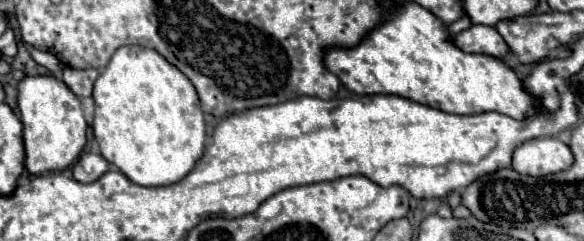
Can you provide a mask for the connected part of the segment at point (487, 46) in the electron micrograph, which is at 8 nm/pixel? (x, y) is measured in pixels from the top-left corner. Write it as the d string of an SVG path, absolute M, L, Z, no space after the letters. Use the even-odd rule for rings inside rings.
M472 25L470 29L452 35L452 43L466 53L484 53L500 59L508 55L508 45L500 37L500 33L488 25Z

